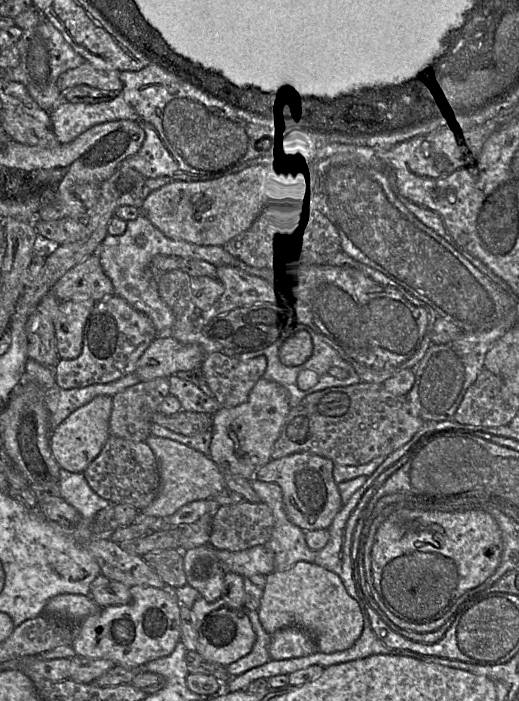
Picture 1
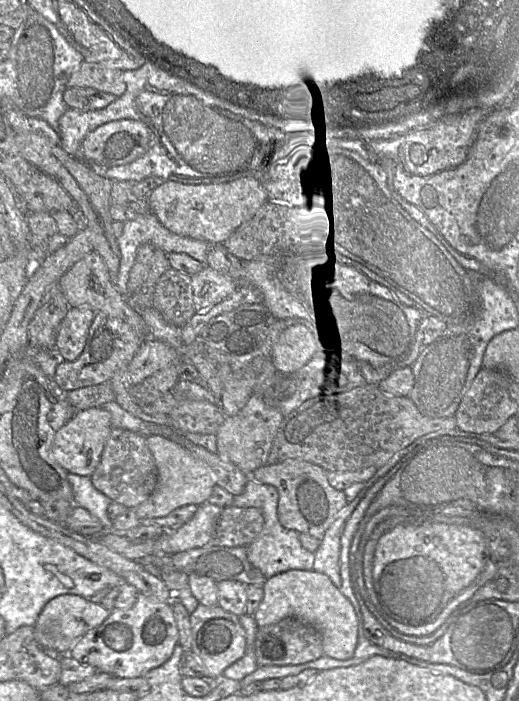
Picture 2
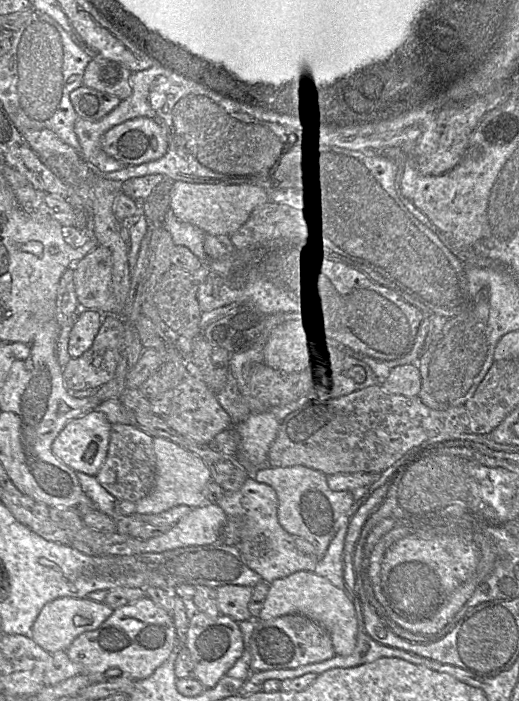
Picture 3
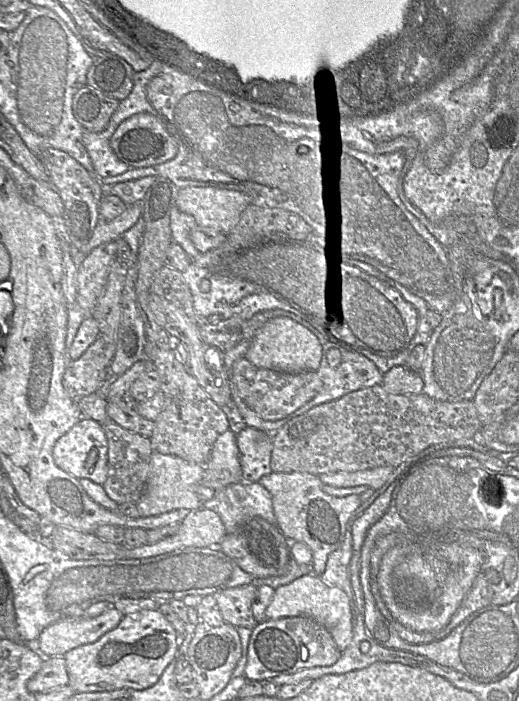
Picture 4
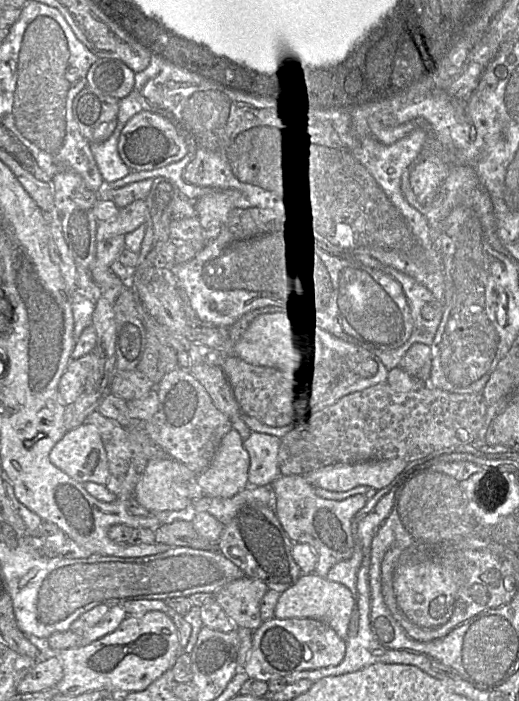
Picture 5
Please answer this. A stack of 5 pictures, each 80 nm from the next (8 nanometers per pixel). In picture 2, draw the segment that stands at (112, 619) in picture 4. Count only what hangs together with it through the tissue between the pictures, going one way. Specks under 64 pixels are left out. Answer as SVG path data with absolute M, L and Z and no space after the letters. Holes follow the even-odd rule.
M63 594L48 601L34 625L37 644L53 655L69 654L73 645L89 630L102 624L110 611L78 595Z

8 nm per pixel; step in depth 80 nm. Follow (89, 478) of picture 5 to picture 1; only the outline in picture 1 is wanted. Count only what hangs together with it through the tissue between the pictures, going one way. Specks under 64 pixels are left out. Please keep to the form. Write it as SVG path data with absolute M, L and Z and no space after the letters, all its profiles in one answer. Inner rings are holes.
M100 395L76 409L63 422L51 430L50 448L61 469L72 473L83 473L99 455L110 436L109 420L112 410L112 397Z

